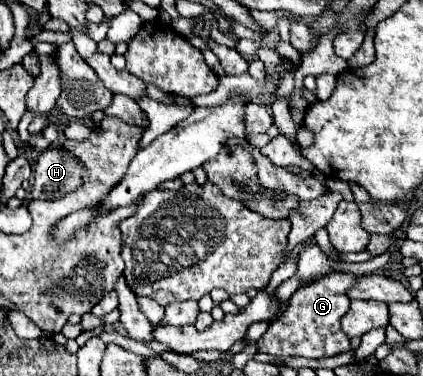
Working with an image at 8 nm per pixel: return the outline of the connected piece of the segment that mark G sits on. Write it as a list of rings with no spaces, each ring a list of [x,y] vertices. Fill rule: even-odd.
[[[334,273],[330,277],[322,277],[316,283],[308,283],[300,287],[288,305],[288,311],[280,315],[280,319],[272,321],[268,331],[256,341],[260,353],[268,353],[280,359],[286,357],[306,357],[306,359],[324,359],[336,357],[340,353],[350,351],[350,339],[340,327],[340,319],[348,311],[350,299],[346,291],[354,285],[356,275]]]

